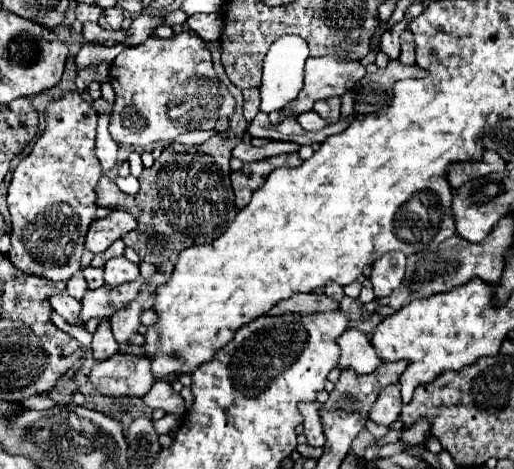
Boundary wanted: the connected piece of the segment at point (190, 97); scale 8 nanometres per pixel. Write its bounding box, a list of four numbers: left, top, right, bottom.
[109,30,235,146]

